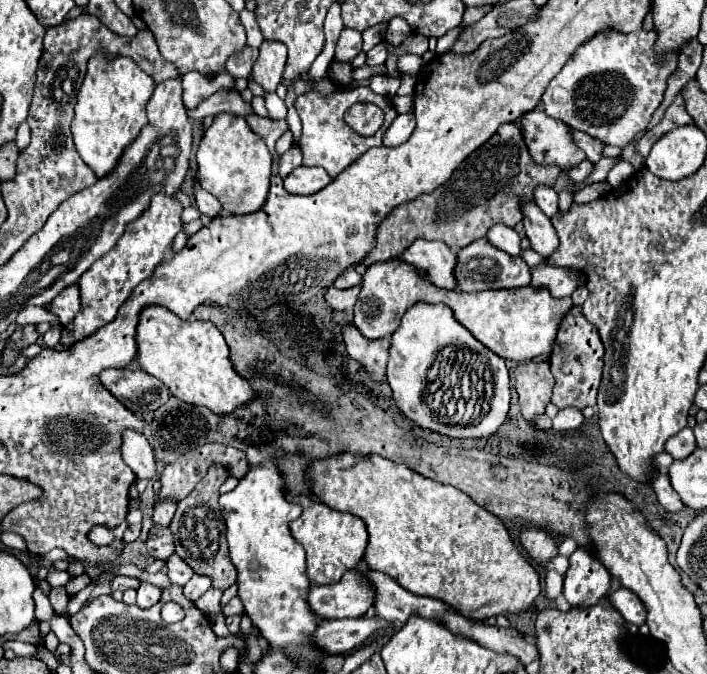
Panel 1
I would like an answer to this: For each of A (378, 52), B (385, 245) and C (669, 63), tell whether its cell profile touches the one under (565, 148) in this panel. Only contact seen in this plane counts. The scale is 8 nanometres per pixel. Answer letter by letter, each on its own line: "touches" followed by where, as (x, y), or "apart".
A: apart
B: touches (529, 151)
C: touches (558, 119)

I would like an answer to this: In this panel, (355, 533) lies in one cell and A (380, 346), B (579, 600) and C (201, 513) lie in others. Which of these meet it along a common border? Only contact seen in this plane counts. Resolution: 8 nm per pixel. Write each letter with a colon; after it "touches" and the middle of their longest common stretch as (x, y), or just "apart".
A: apart
B: apart
C: apart

